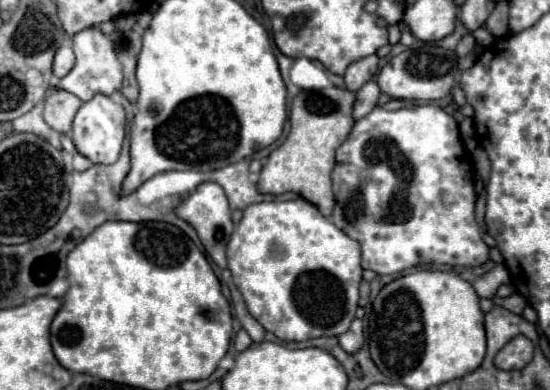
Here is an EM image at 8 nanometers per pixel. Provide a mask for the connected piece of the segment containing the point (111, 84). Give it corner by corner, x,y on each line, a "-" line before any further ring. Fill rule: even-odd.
83,29
73,37
73,51
75,51
75,67
65,75
57,87
77,95
81,101
89,101
97,93
101,95
113,95
115,91
121,89
121,63
117,63
117,55
113,55
113,45
109,43
109,37
101,33
99,29

